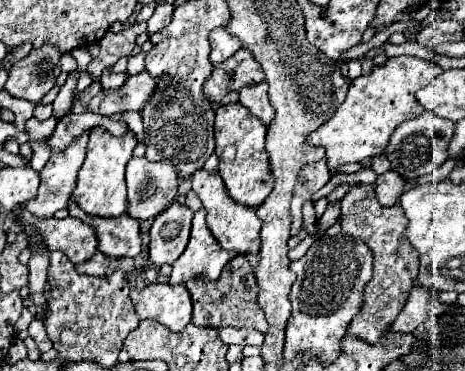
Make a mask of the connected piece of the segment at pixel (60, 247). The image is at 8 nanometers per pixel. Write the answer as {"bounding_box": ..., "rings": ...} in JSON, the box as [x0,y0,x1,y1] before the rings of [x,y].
{"bounding_box":[18,211,98,263],"rings":[[[24,211],[18,217],[20,225],[32,225],[44,239],[46,247],[52,251],[62,251],[68,255],[72,263],[84,263],[98,251],[98,239],[94,227],[88,223],[82,223],[76,217],[66,219],[38,219],[32,217],[28,211]]]}

